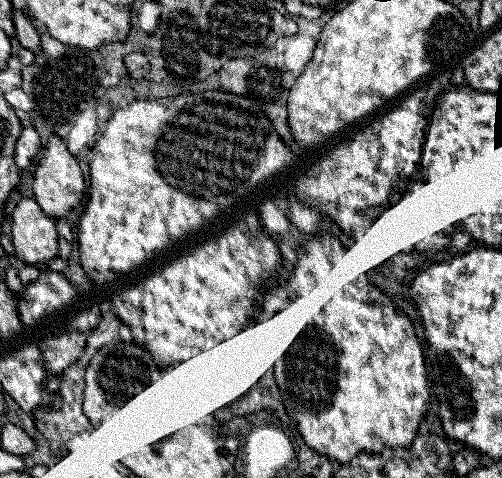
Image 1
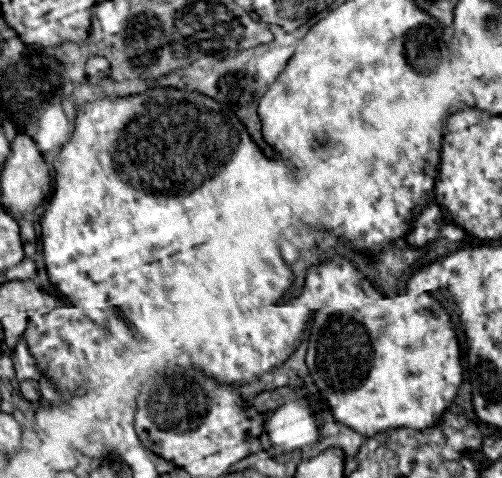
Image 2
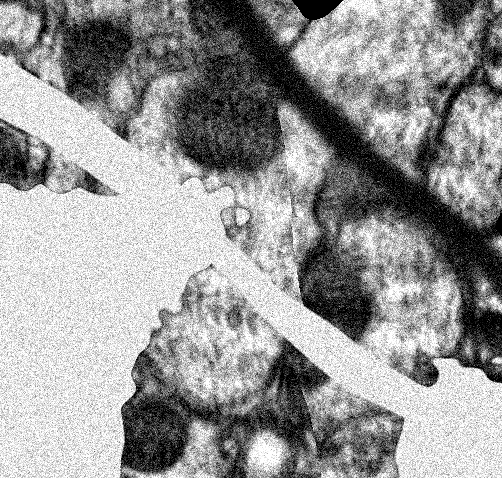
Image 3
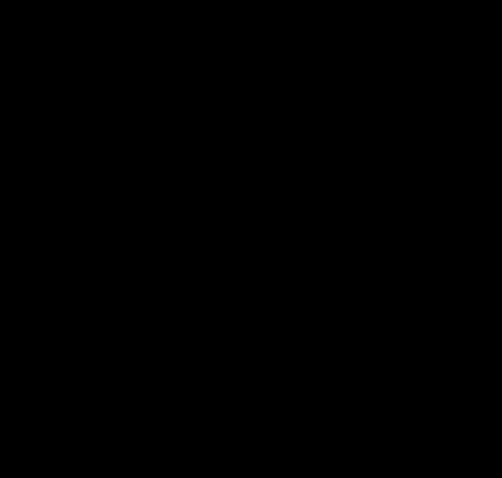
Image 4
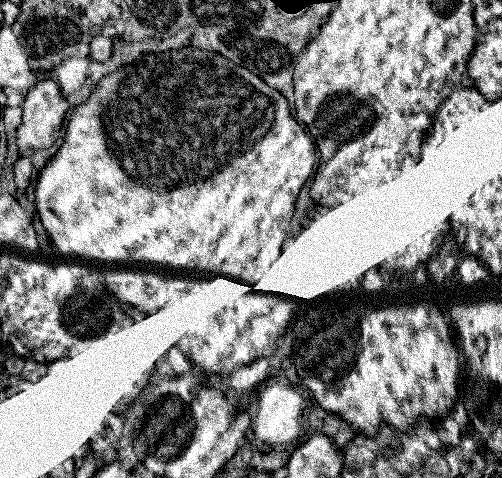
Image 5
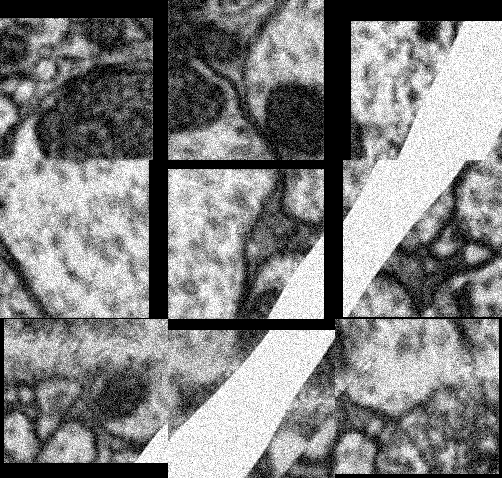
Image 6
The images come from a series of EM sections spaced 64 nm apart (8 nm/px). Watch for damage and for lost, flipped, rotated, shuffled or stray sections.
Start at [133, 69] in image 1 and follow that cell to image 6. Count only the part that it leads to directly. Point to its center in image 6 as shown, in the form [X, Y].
[45, 71]

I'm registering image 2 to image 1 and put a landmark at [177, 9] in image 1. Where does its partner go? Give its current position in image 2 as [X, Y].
[143, 16]

